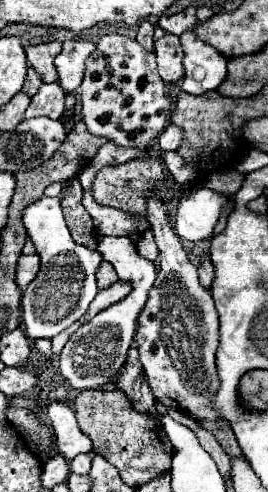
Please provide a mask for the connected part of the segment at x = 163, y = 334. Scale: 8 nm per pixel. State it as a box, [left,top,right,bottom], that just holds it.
[134,198,224,420]

